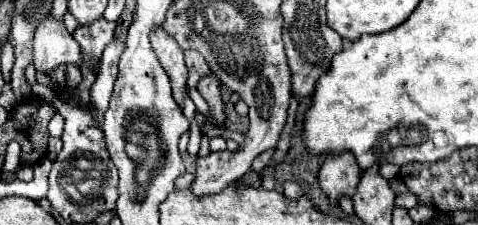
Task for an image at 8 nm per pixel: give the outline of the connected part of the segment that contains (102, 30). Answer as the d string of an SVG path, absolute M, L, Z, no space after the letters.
M101 19L101 21L95 21L91 27L77 27L77 31L73 33L73 37L79 43L81 53L83 53L83 67L81 67L83 81L77 85L81 109L87 109L87 103L91 99L89 89L91 89L91 83L95 81L93 65L95 65L95 61L101 59L103 49L115 39L115 29L117 29L115 23Z

